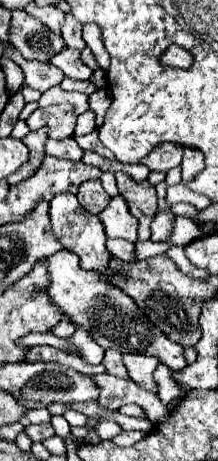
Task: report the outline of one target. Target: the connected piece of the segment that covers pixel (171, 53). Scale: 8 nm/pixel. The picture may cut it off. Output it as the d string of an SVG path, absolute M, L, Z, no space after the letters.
M171 44L163 54L161 54L161 66L165 68L181 68L181 70L187 70L191 68L193 64L193 56L179 44Z

